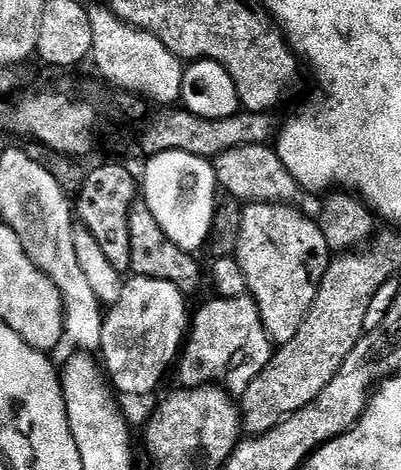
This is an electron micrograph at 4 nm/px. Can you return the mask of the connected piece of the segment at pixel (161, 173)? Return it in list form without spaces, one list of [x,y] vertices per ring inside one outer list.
[[[158,152],[144,161],[145,180],[143,176],[143,202],[151,210],[155,222],[185,252],[200,253],[200,248],[206,247],[209,231],[213,225],[213,209],[219,203],[217,179],[213,173],[212,163],[204,156],[187,154],[186,152]]]

